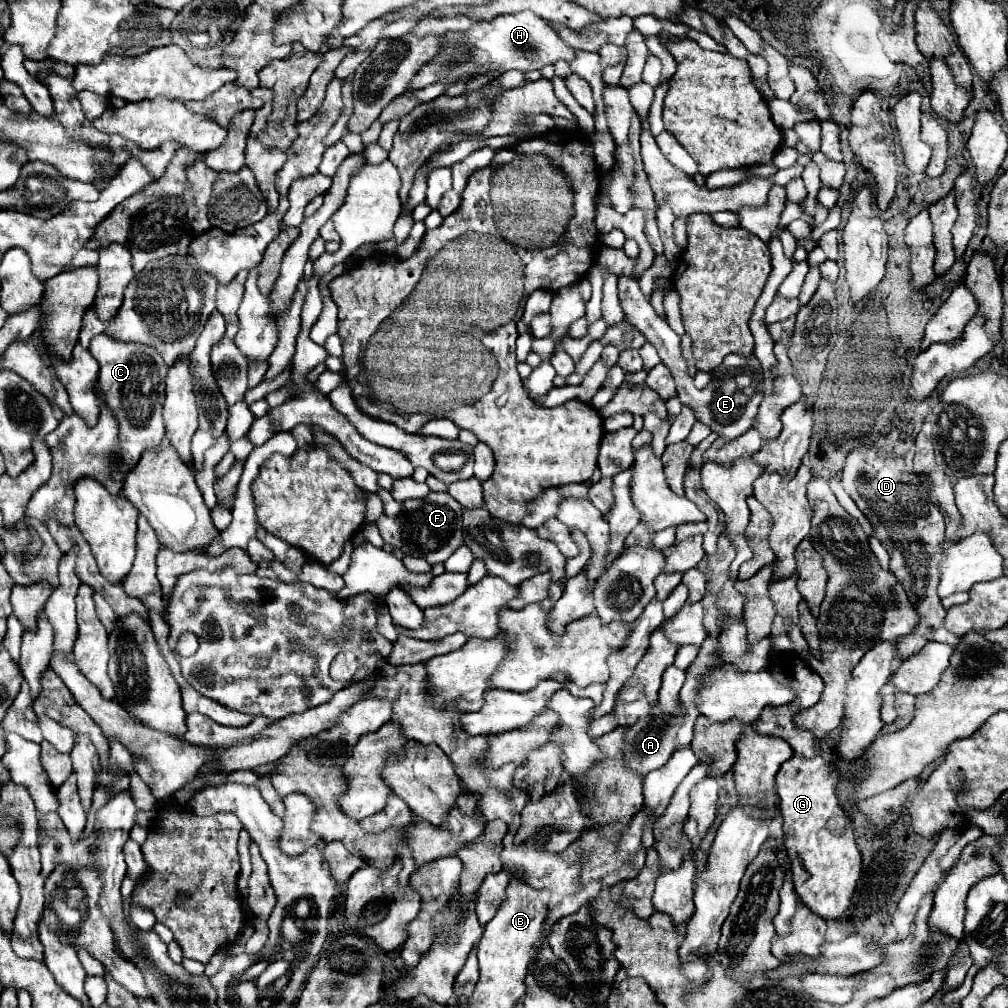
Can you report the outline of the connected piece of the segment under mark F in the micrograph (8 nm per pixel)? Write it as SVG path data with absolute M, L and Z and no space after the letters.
M430 491L424 499L404 501L402 511L396 517L382 515L376 521L376 525L386 543L402 549L406 555L422 557L430 565L434 565L444 563L464 543L464 529L460 519L462 519L462 507L448 491L442 493Z

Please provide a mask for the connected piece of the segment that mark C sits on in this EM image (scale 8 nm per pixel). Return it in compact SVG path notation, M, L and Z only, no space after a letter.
M98 335L90 343L90 353L100 363L98 391L104 395L106 405L120 425L120 457L124 465L134 469L146 451L160 447L164 439L162 403L164 403L164 379L168 365L160 359L160 353L140 343L120 343L108 335Z

